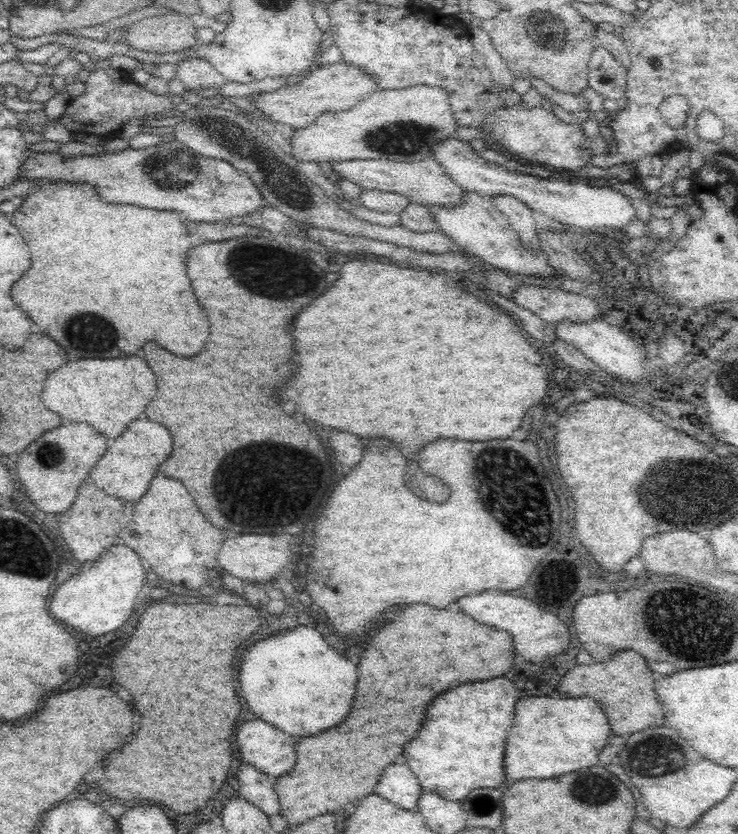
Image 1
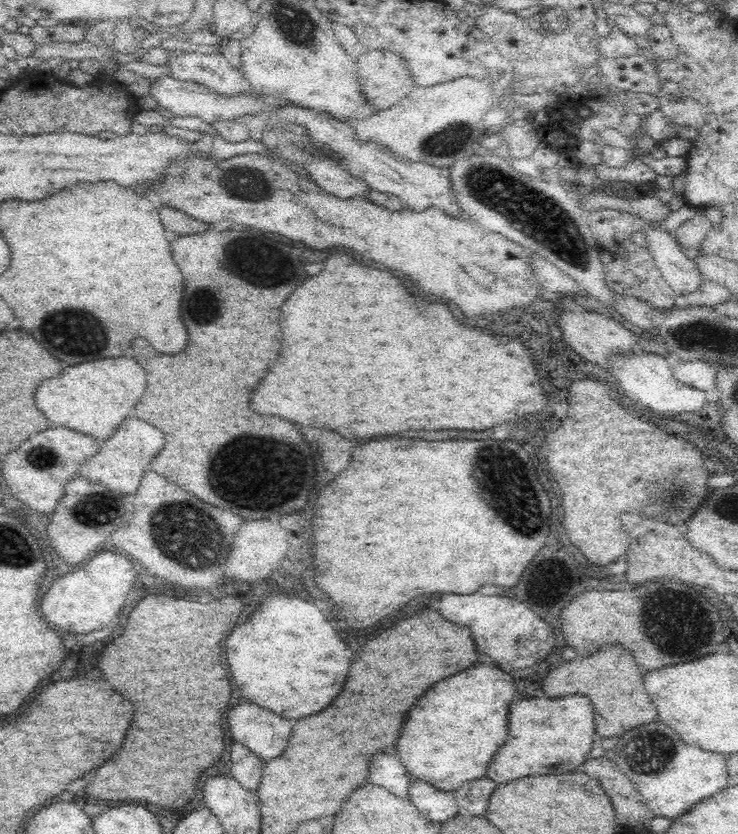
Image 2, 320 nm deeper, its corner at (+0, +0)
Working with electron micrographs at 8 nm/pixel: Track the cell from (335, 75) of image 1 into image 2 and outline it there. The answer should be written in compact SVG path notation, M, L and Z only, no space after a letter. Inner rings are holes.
M367 50L356 58L357 79L366 100L384 110L414 90L410 70L401 54L389 50Z

